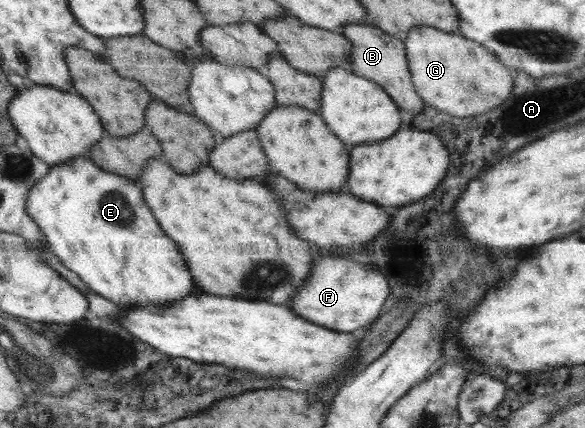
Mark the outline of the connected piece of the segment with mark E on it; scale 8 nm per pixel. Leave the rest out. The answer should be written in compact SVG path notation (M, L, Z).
M86 156L75 157L53 165L50 172L30 189L26 209L43 233L50 251L59 257L62 265L74 271L87 287L119 308L138 307L145 303L172 307L185 295L197 290L200 292L191 273L188 273L184 259L178 263L176 243L158 227L158 220L142 197L140 181L105 171Z

